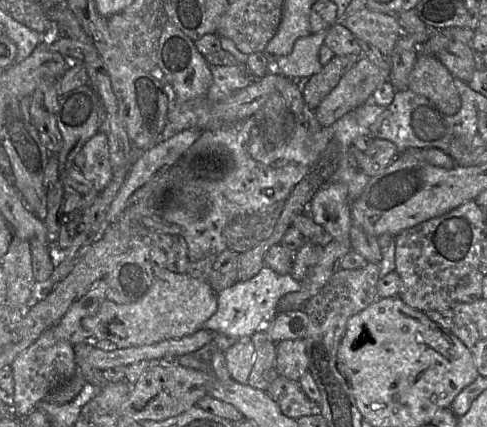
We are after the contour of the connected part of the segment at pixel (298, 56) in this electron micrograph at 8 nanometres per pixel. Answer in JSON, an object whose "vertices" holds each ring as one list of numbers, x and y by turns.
{"vertices":[[320,31,297,39,294,43,293,50,289,55,278,56,272,60,274,72,296,81,304,81,319,72,323,66,319,63,318,54,321,46,323,45,325,36,326,31]]}

